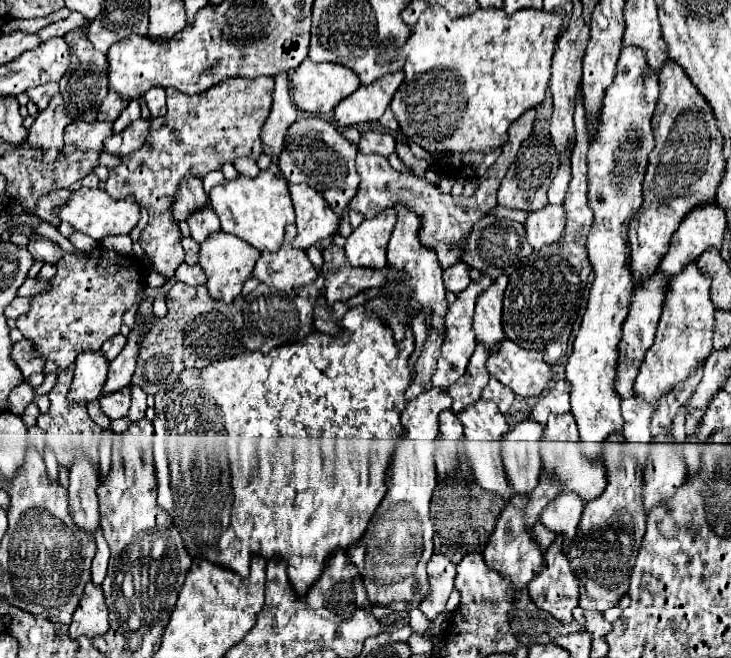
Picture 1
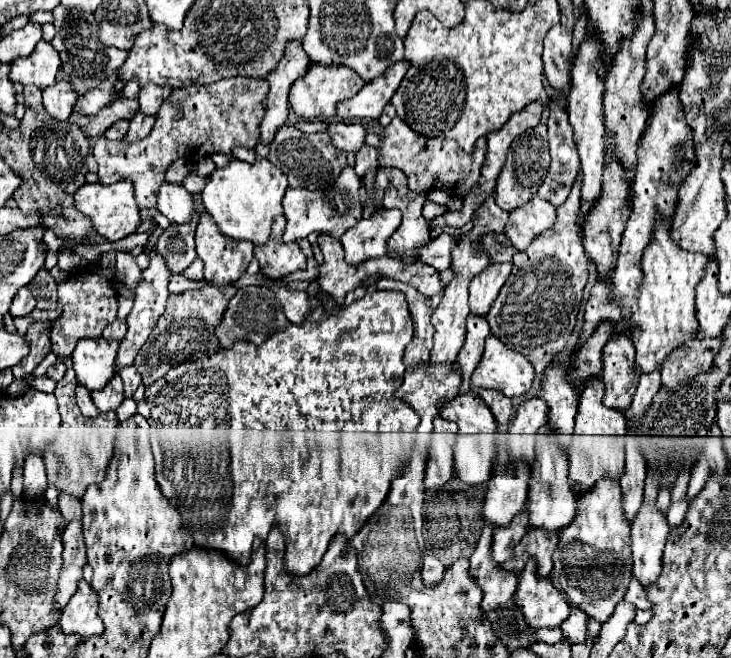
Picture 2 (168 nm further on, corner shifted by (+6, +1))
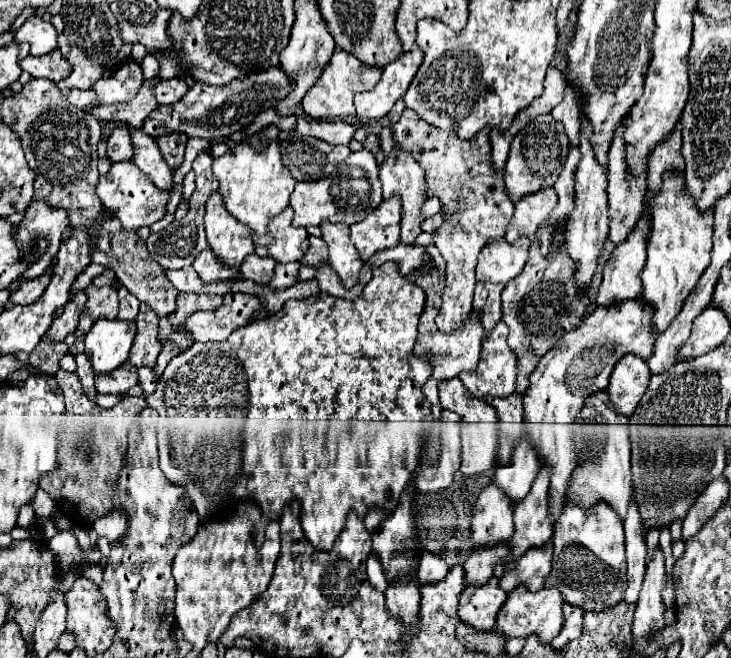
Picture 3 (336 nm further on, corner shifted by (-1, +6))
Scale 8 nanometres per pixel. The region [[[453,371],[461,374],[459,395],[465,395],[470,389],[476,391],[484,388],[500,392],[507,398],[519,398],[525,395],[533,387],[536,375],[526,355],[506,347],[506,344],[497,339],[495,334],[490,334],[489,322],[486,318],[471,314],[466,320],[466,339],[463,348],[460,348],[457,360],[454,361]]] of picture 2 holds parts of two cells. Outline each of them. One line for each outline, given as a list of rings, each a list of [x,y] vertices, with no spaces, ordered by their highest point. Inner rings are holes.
[[[469,314],[466,320],[466,339],[463,348],[460,348],[457,360],[453,364],[453,371],[461,374],[459,395],[465,395],[471,389],[470,380],[483,356],[485,342],[489,334],[490,328],[487,319]]]
[[[489,334],[485,342],[483,356],[473,371],[470,388],[474,391],[479,390],[479,388],[495,390],[507,398],[519,398],[533,387],[535,375],[535,370],[531,362],[527,360],[526,355],[506,347],[506,344],[497,339],[495,334]]]

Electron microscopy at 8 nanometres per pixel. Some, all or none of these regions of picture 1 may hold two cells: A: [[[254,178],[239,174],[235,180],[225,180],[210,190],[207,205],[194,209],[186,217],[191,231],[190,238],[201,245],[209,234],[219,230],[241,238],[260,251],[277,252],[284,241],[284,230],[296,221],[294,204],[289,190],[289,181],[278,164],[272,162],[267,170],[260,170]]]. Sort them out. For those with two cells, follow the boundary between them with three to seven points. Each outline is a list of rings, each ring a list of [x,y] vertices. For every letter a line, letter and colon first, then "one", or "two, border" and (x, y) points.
A: two, border (207, 203), (218, 217), (221, 229)

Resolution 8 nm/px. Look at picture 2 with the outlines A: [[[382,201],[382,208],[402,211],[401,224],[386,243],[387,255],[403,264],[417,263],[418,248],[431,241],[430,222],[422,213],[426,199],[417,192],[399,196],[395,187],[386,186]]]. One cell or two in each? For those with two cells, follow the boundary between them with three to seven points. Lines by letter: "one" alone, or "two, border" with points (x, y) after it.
A: one

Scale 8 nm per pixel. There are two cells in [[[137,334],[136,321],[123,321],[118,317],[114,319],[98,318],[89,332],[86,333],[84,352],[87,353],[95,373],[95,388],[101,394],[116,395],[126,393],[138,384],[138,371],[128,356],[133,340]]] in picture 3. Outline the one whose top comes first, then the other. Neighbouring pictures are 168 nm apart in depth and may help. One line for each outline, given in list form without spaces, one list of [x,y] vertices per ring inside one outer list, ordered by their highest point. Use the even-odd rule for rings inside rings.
[[[98,318],[84,338],[84,352],[95,375],[109,374],[127,362],[136,334],[136,321]]]
[[[124,362],[109,374],[95,375],[95,388],[101,394],[116,395],[126,393],[138,384],[138,371],[131,362]]]

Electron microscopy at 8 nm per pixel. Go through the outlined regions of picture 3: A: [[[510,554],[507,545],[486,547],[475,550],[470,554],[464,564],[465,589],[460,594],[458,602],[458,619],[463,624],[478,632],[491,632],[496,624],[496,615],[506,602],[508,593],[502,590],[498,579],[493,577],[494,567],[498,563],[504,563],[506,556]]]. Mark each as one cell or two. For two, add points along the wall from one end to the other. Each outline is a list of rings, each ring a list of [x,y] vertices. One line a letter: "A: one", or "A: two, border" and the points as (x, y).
A: two, border (492, 577), (486, 582), (475, 583), (465, 587)

